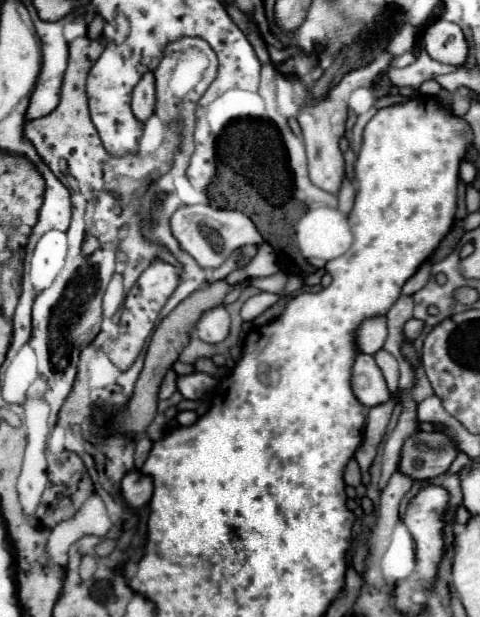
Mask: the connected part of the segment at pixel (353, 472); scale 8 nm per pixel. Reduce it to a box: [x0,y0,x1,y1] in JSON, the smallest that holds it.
[345,459,361,487]

